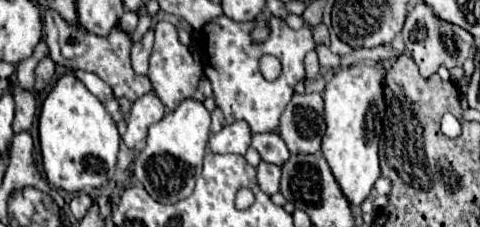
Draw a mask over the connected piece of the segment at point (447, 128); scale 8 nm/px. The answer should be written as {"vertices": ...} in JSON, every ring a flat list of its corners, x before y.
{"vertices":[[445,113,441,119,441,131,449,138,456,138,461,133,461,124,458,119,452,119,452,115]]}

